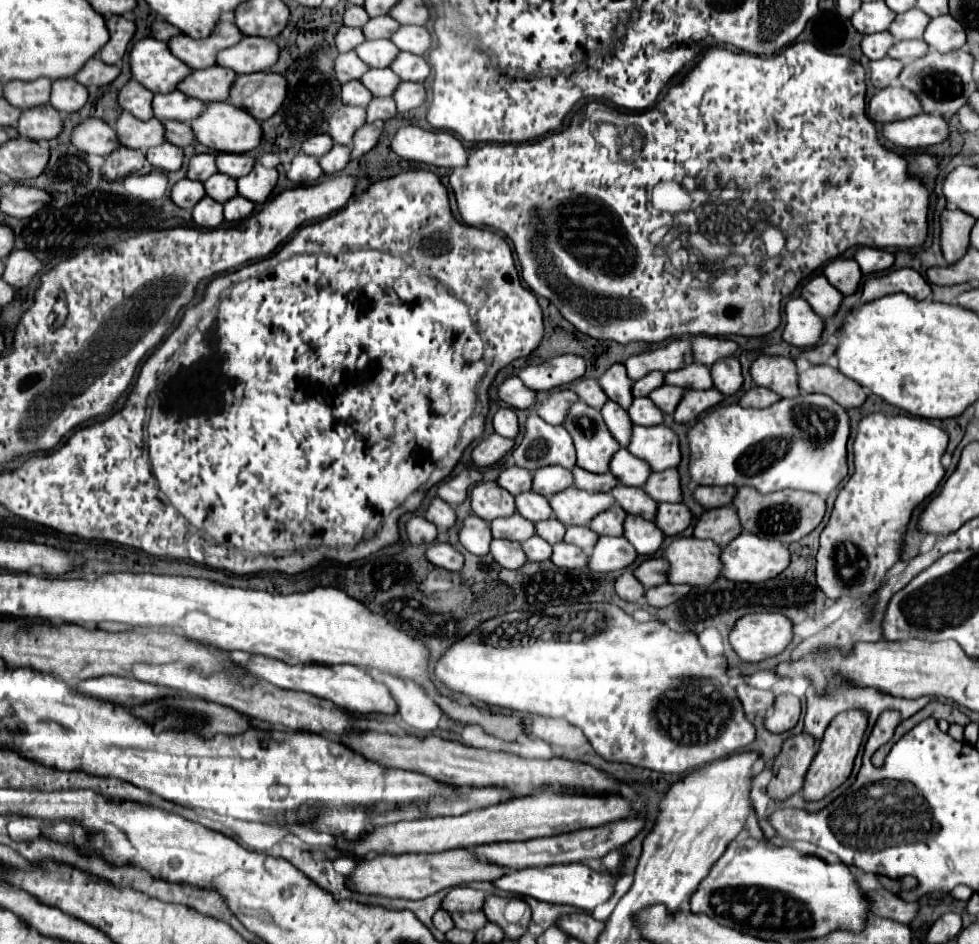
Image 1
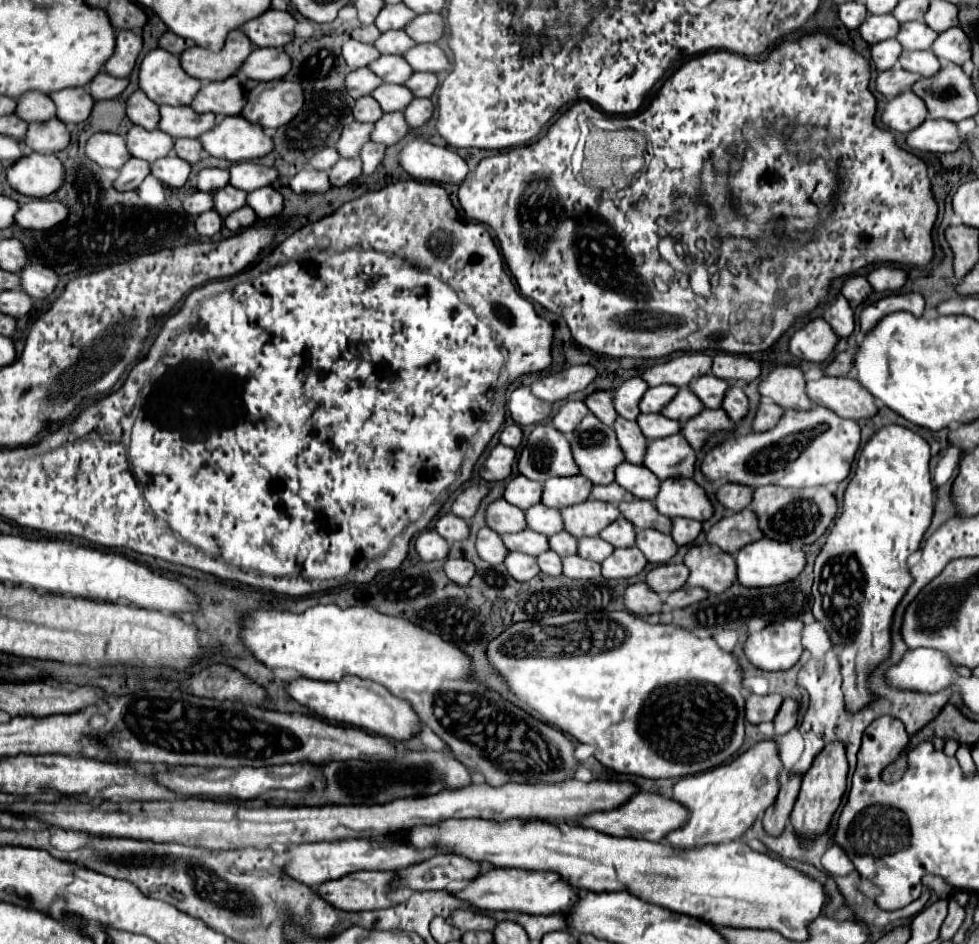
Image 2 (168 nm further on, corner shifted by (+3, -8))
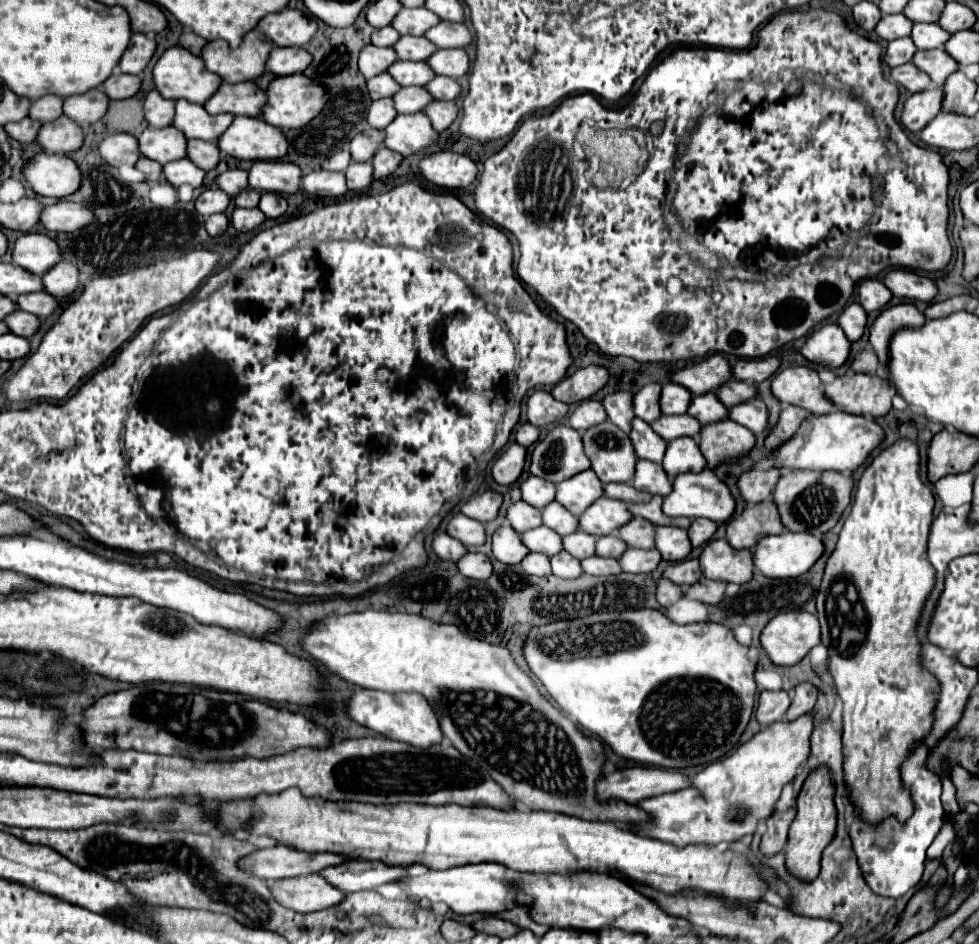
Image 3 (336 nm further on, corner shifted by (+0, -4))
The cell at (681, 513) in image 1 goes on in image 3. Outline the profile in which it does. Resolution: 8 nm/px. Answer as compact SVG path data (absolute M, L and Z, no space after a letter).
M695 518L695 520L691 522L691 526L689 526L687 532L689 532L691 544L697 548L697 546L709 542L715 530L717 530L717 524L715 524L715 522L711 522L711 520L707 520L707 518Z

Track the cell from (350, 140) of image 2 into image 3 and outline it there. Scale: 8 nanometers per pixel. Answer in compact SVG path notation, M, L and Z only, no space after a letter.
M367 128L355 134L355 138L349 144L349 150L355 162L369 162L381 144L383 144L383 130Z

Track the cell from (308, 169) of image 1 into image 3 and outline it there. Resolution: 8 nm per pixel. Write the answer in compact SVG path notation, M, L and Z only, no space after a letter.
M313 170L301 178L301 188L305 192L317 196L341 196L347 192L345 174L343 172L327 172L327 170Z

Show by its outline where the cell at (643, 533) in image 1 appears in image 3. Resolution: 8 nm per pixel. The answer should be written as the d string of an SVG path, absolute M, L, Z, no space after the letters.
M657 526L655 528L655 548L661 552L663 560L679 562L689 554L691 542L683 528Z

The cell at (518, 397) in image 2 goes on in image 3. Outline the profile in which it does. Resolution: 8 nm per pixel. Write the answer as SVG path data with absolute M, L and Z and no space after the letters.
M535 390L527 400L525 400L525 406L527 406L527 420L533 424L533 426L549 426L549 424L557 424L561 422L567 412L569 412L569 406L555 400L549 392L545 390Z

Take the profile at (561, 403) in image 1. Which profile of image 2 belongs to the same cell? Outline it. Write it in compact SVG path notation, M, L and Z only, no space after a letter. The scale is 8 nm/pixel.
M568 400L560 412L552 418L552 424L564 432L564 434L570 434L576 430L576 426L582 422L582 418L588 414L588 408L584 402L580 400Z

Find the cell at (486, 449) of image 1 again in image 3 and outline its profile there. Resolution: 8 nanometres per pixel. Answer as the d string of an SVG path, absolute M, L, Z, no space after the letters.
M513 442L505 452L501 452L501 456L495 460L491 468L491 476L495 478L495 482L505 484L505 486L513 484L519 478L519 474L523 472L525 454L527 450L517 442Z

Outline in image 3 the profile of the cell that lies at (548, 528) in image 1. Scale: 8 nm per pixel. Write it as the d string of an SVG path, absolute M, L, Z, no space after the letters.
M575 530L573 534L563 536L563 548L565 548L571 556L583 560L583 558L589 558L589 556L595 554L595 540L597 540L595 536L587 534L587 532L583 532L583 530Z

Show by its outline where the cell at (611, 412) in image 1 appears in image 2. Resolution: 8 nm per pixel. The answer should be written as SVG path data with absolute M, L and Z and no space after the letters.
M618 416L614 430L618 434L618 442L624 450L624 456L632 464L642 464L644 462L644 452L646 452L646 436L642 434L638 422L628 422L626 418Z

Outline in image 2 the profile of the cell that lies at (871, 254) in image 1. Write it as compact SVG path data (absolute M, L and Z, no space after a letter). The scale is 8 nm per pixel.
M878 266L868 274L868 282L872 284L872 288L880 294L890 294L890 292L898 292L906 286L908 282L908 272L900 266Z

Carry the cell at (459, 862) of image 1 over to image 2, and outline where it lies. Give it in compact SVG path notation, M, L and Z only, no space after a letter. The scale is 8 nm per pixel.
M352 872L344 878L330 880L318 886L316 894L334 908L356 912L388 908L386 892L392 872Z

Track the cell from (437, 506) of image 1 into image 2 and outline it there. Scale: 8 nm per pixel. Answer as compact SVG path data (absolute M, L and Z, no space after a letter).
M446 514L436 522L436 532L452 544L456 540L466 540L470 536L470 524L464 522L464 518Z

